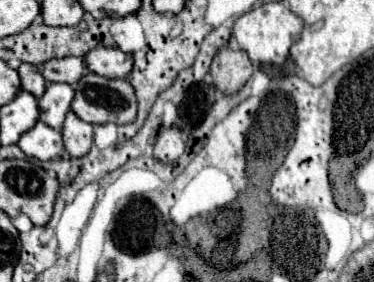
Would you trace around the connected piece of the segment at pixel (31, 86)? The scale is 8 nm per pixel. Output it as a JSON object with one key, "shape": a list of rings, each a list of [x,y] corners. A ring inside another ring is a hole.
{"shape":[[[22,63],[18,67],[18,75],[20,75],[20,83],[22,83],[22,89],[32,93],[34,97],[40,97],[46,89],[46,79],[40,75],[40,69],[36,65],[30,65],[30,63]]]}

